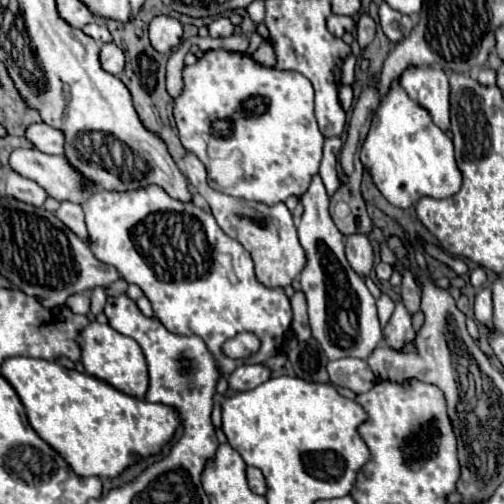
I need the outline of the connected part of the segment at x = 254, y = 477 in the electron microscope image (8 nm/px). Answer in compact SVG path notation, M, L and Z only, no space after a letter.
M247 467L247 481L249 481L249 489L253 493L265 495L265 479L257 467Z

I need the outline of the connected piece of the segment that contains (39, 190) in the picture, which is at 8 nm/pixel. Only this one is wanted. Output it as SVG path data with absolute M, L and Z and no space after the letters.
M15 171L7 173L7 193L13 195L15 199L21 199L35 207L41 207L45 203L45 199L49 197L41 185L37 185L35 181L31 181L27 177L21 177Z

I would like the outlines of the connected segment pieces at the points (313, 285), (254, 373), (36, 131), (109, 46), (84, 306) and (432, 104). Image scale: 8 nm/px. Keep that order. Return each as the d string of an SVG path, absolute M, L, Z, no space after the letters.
M321 175L313 177L301 203L305 205L305 213L297 229L301 247L305 249L307 255L307 263L299 279L301 291L305 293L309 305L307 309L313 337L323 347L327 359L355 357L365 361L381 341L377 307L365 281L349 267L345 259L343 235L339 233L329 215L329 195L325 191Z
M243 365L243 367L237 367L237 371L233 371L227 381L231 391L243 393L265 383L269 377L271 377L271 371L263 365Z
M45 123L31 125L27 129L27 139L43 153L65 155L65 133L51 125L45 125Z
M105 43L101 47L101 67L111 75L121 75L125 69L125 55L115 43Z
M89 293L73 295L73 299L69 299L67 307L69 307L73 313L81 313L81 315L87 315L87 313L91 311L91 299L89 299Z
M407 67L399 83L411 99L433 115L437 127L443 131L449 129L449 79L441 67Z

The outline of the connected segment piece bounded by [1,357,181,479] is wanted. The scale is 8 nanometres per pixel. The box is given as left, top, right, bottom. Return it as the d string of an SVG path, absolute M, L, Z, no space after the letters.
M11 357L3 363L1 373L21 397L31 427L79 477L119 477L133 459L159 455L181 425L173 407L135 399L105 381L69 371L55 361Z

